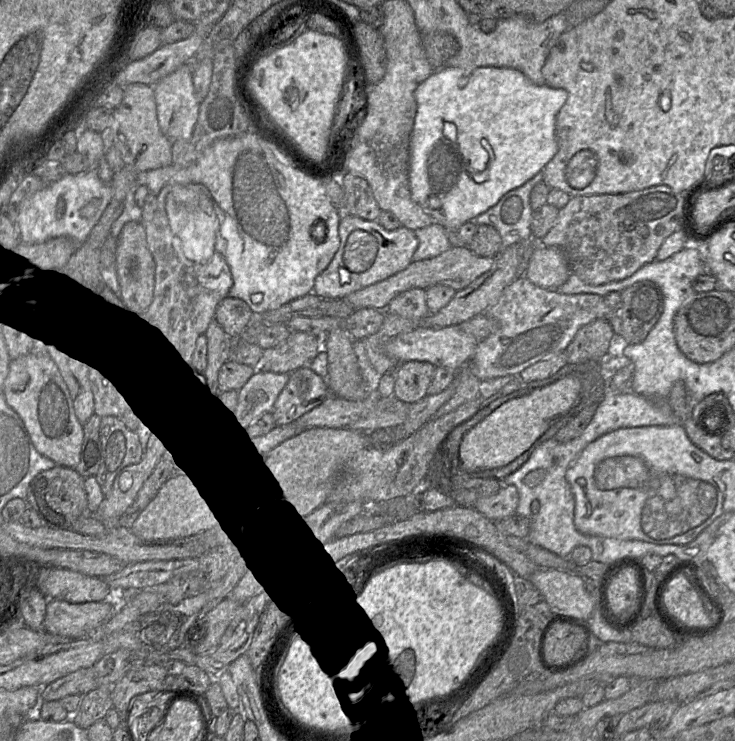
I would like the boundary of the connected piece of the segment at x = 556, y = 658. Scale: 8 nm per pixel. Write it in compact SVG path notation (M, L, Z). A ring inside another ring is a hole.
M555 622L543 633L538 658L545 667L558 668L576 659L581 653L582 631L566 622Z

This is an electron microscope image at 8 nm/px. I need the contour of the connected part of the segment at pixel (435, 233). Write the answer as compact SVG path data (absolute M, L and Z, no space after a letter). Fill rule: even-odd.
M439 223L414 231L418 247L413 254L412 262L435 258L450 249L447 230Z

